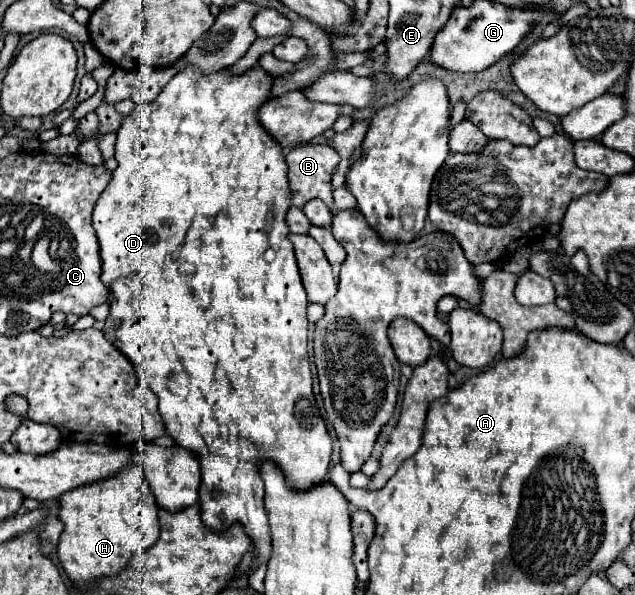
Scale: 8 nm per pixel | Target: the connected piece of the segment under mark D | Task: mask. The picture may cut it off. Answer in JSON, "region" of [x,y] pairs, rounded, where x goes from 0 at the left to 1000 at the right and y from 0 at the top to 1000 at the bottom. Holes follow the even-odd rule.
{"region":[[[406,106],[384,119],[384,123],[365,123],[359,113],[334,123],[315,119],[315,113],[296,109],[283,116],[261,146],[249,156],[249,163],[239,173],[220,176],[214,173],[208,190],[192,200],[192,210],[186,217],[186,237],[183,237],[183,257],[180,267],[186,271],[183,287],[176,291],[176,304],[161,321],[148,358],[148,385],[157,405],[157,429],[161,429],[161,476],[173,486],[180,506],[173,506],[173,529],[167,536],[164,563],[173,570],[195,597],[205,600],[205,607],[214,613],[217,637],[224,647],[236,650],[249,671],[252,671],[252,697],[261,714],[261,728],[290,755],[306,758],[315,768],[318,782],[318,815],[315,815],[315,852],[318,852],[318,876],[340,889],[353,892],[365,879],[381,879],[387,886],[387,896],[397,903],[397,913],[403,916],[400,933],[406,933],[406,943],[394,950],[391,966],[400,953],[425,939],[425,886],[419,872],[419,852],[416,852],[416,812],[406,795],[406,778],[413,771],[431,775],[450,798],[450,808],[457,818],[466,822],[485,822],[488,815],[513,808],[513,792],[520,782],[523,765],[523,738],[513,724],[513,714],[504,701],[504,691],[494,674],[491,661],[491,624],[488,624],[488,603],[485,603],[485,503],[482,489],[472,472],[472,459],[466,449],[466,432],[460,408],[454,402],[457,382],[450,382],[450,355],[460,345],[460,321],[450,297],[450,267],[444,257],[444,244],[413,213],[406,203],[409,180],[425,166],[425,123],[413,119]],[[419,415],[428,415],[435,422],[435,435],[428,442],[419,442],[413,425]]]}

